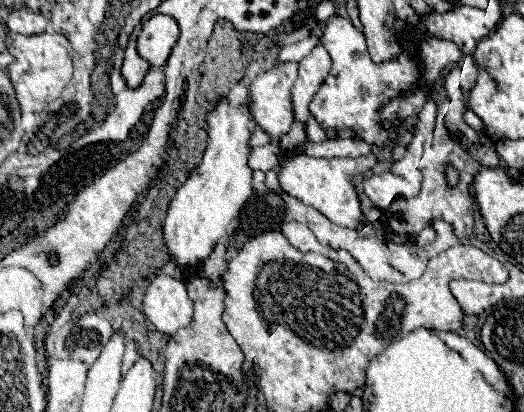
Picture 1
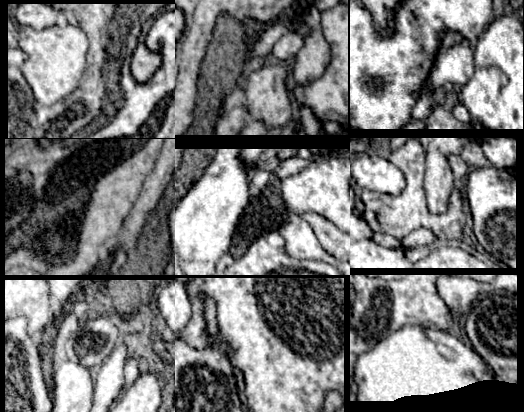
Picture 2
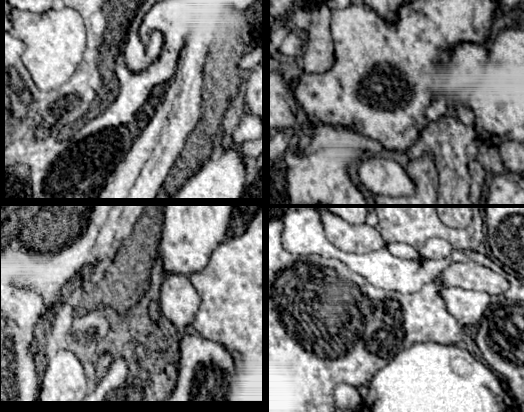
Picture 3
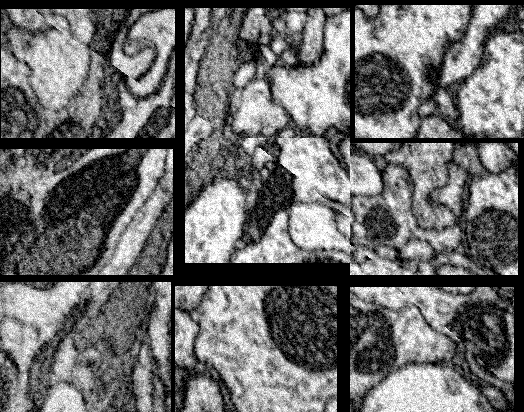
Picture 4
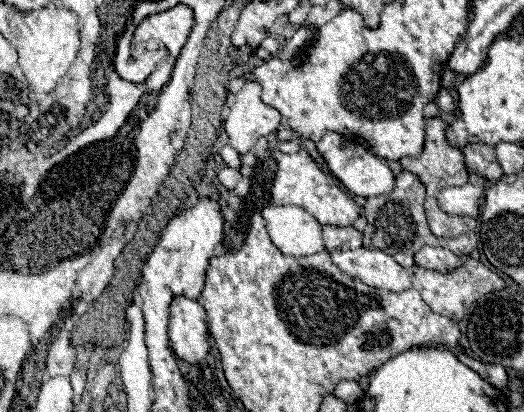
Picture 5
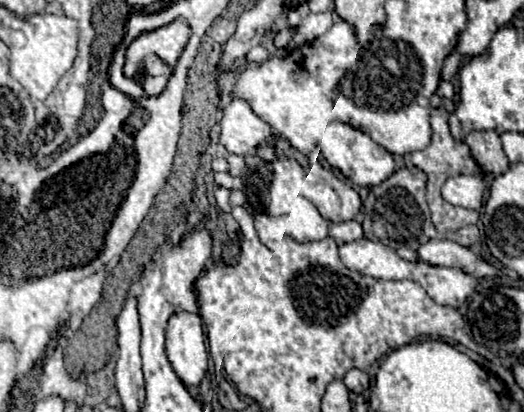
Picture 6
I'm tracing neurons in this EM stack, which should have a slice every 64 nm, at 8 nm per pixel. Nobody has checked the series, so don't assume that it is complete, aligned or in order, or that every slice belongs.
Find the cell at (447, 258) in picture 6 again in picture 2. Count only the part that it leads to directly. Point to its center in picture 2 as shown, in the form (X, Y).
(421, 238)

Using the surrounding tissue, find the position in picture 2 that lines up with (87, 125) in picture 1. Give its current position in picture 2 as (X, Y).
(99, 122)

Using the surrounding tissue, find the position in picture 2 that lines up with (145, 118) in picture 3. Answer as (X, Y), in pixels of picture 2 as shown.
(148, 130)

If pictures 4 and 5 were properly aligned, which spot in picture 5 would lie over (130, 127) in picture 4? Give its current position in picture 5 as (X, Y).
(121, 112)

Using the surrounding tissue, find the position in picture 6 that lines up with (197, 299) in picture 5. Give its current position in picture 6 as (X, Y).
(193, 309)

